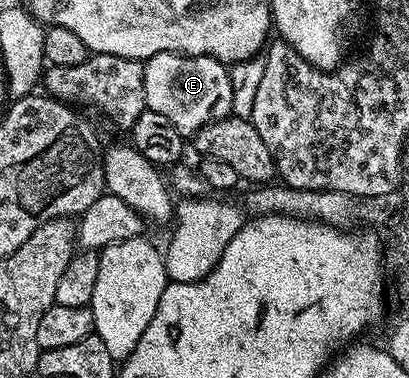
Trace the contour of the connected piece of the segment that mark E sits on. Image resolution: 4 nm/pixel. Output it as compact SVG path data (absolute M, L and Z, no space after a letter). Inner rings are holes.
M158 51L152 59L143 63L143 80L145 81L145 101L146 110L161 113L161 117L169 117L173 121L176 129L185 129L185 137L189 137L189 129L198 131L201 127L201 121L209 123L209 107L221 97L225 103L227 93L233 90L231 75L226 66L212 55L180 55L174 51Z

